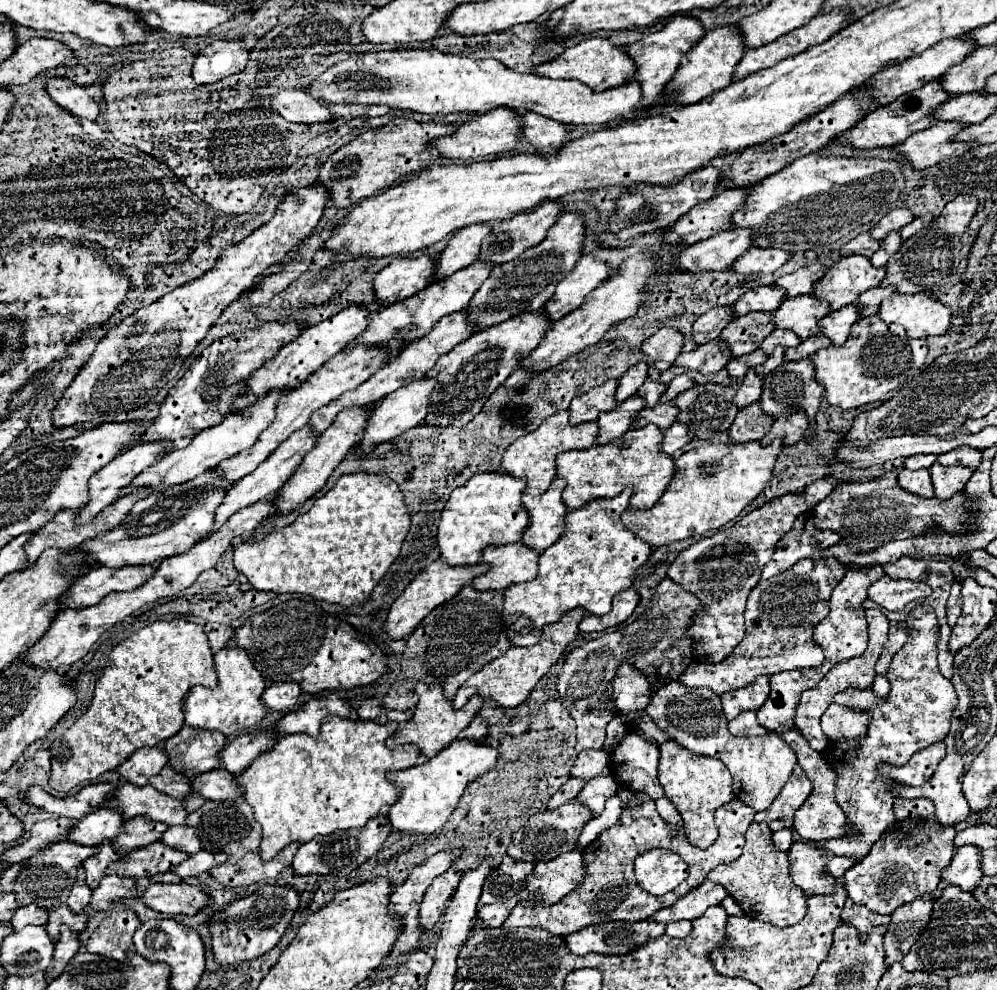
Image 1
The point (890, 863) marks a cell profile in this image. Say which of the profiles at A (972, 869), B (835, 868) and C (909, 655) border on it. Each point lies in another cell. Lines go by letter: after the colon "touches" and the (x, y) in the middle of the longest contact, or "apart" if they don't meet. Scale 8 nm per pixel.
A: touches (947, 866)
B: touches (847, 870)
C: touches (876, 841)

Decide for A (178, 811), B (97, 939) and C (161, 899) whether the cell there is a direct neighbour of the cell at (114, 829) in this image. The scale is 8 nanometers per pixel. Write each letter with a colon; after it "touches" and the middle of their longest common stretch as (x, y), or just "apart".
A: touches (121, 813)
B: apart
C: apart

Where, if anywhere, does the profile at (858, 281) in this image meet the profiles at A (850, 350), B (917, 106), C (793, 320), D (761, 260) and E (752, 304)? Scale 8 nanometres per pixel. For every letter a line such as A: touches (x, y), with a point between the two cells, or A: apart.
A: apart
B: apart
C: touches (821, 300)
D: apart
E: apart

